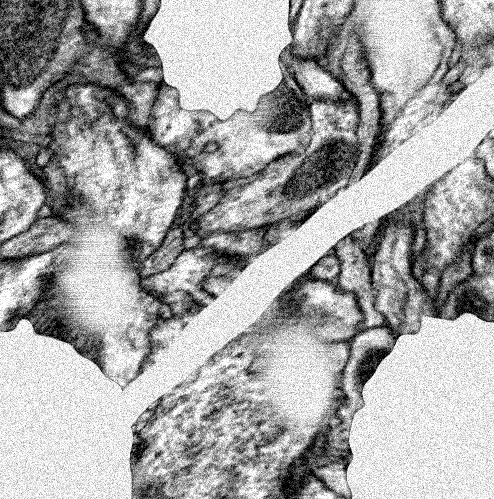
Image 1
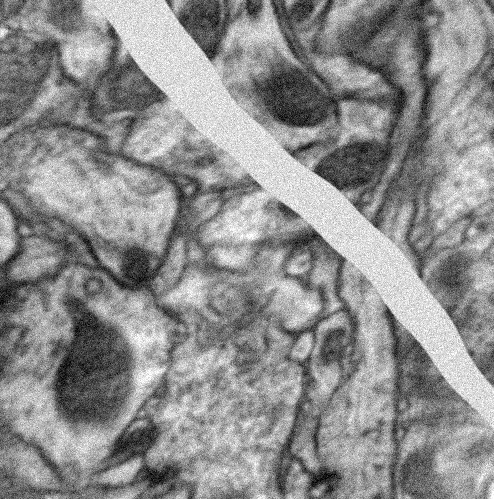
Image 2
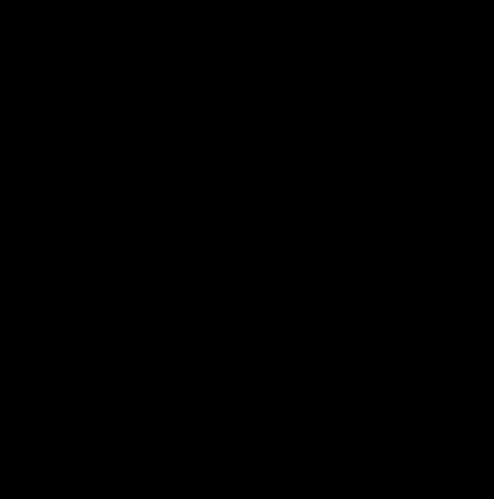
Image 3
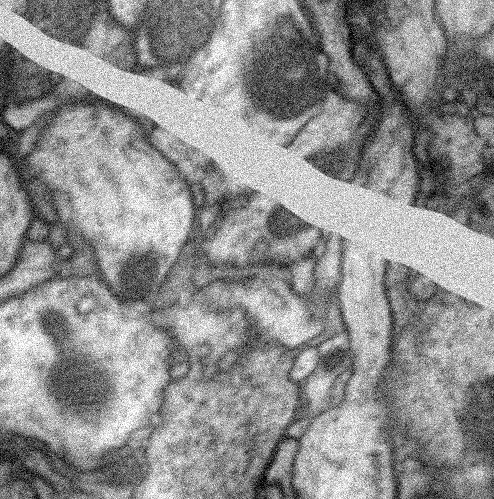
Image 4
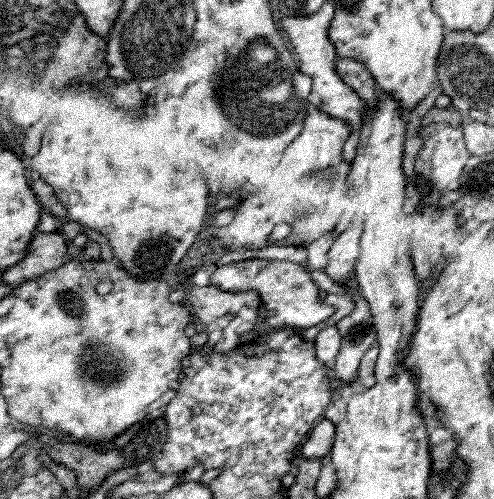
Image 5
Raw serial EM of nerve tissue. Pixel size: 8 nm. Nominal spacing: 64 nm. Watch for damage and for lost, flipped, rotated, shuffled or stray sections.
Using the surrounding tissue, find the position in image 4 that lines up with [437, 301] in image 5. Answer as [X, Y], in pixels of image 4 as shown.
[407, 337]

